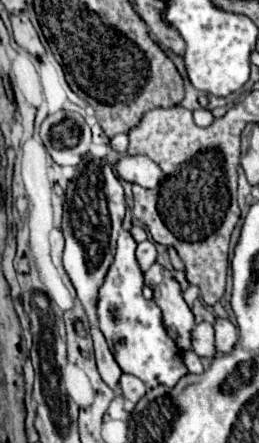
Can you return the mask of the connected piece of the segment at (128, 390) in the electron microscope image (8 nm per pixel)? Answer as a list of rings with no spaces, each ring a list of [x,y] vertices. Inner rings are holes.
[[[122,375],[120,377],[120,387],[122,387],[124,399],[128,399],[132,403],[138,403],[146,395],[144,383],[138,377],[134,377],[134,375]]]

